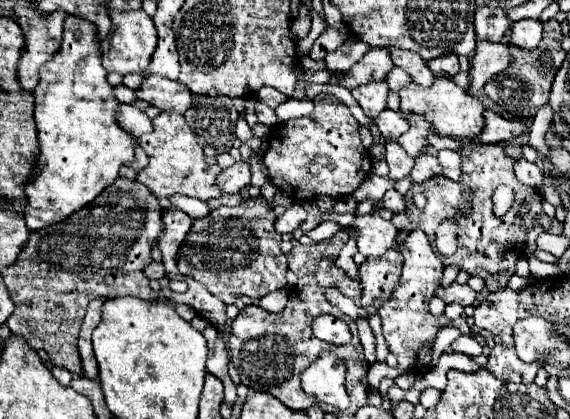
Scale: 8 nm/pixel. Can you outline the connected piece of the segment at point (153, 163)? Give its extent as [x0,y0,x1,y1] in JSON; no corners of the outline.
[136,112,222,202]

